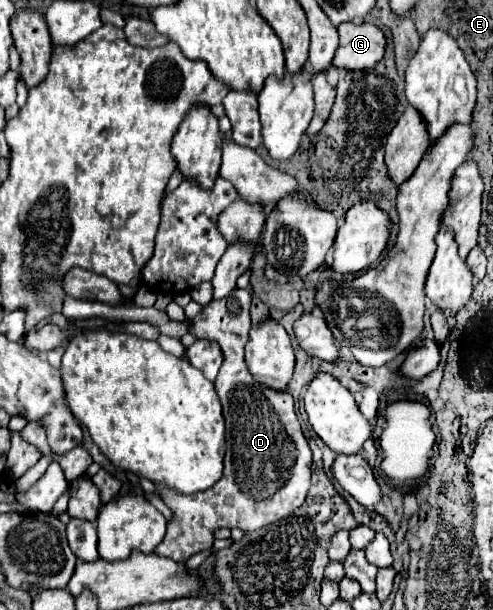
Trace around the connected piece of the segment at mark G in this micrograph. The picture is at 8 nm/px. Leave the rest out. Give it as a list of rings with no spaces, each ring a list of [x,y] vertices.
[[[344,22],[338,26],[340,46],[332,58],[332,66],[344,70],[372,68],[384,56],[384,34],[374,24]]]

